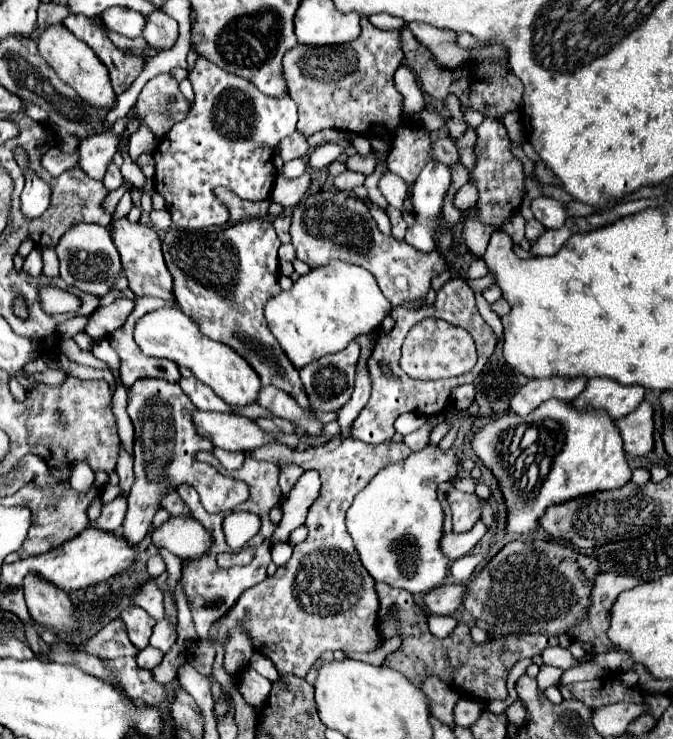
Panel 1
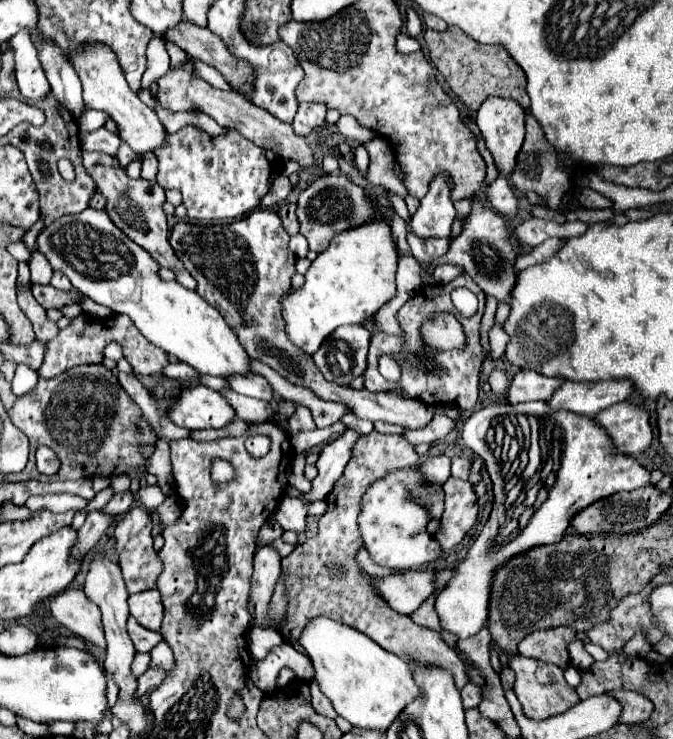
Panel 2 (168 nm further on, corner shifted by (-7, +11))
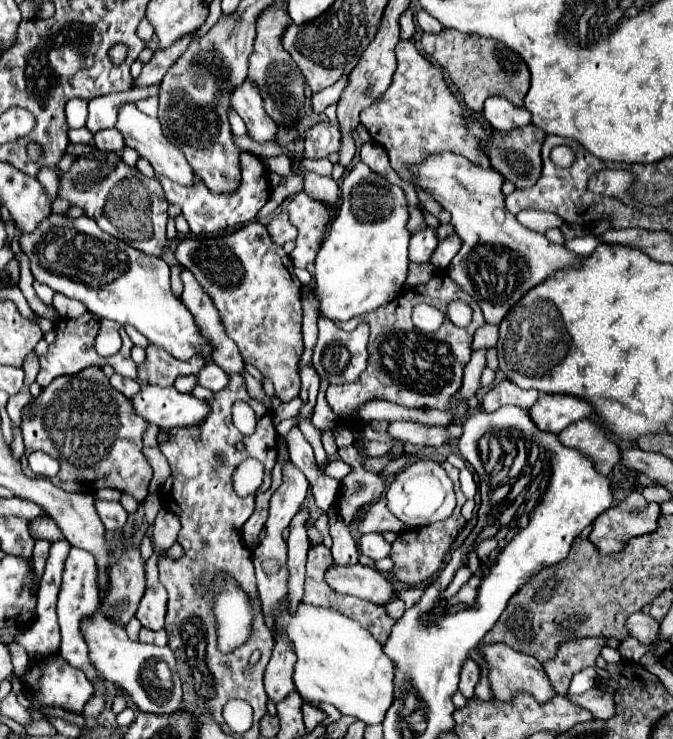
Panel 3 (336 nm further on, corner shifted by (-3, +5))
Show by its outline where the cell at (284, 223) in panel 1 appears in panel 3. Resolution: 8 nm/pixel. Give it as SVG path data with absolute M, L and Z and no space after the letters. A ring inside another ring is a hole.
M287 212L277 214L277 216L267 224L267 230L269 230L273 242L277 242L277 244L281 244L281 246L283 246L287 240L295 240L295 238L297 238L297 230L295 230L295 226L289 222L289 214L287 214Z

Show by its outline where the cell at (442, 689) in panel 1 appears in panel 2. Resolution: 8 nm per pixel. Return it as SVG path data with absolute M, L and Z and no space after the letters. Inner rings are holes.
M373 430L367 436L359 436L343 476L335 482L333 490L327 496L329 510L319 522L319 534L295 546L295 550L287 558L283 558L283 572L287 574L287 588L289 588L289 610L287 610L287 622L281 630L281 636L293 648L305 652L297 644L305 624L315 616L329 616L333 620L339 620L343 624L361 630L363 634L373 638L381 648L397 654L407 662L421 660L423 664L435 664L451 670L455 678L455 686L461 690L469 682L469 678L467 678L467 666L459 658L459 654L451 650L451 646L441 638L439 632L417 626L409 616L391 610L389 604L373 592L369 584L369 576L355 562L355 554L363 544L357 526L363 494L375 480L387 476L387 472L417 466L417 464L419 464L419 456L403 436L379 434L377 430Z

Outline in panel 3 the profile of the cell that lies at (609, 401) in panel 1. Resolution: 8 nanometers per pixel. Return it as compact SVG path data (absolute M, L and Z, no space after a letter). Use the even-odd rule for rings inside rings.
M541 394L539 402L529 408L537 428L547 432L561 432L571 422L589 418L593 412L595 408L589 402L567 394Z

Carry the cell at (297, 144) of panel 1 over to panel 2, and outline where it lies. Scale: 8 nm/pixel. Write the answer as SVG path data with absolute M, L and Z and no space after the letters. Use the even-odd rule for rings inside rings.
M301 102L297 116L293 120L293 128L299 136L307 136L309 132L325 126L327 106L323 102Z

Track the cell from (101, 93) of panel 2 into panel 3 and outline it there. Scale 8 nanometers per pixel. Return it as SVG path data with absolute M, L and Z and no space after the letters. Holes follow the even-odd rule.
M127 102L127 104L119 106L115 128L121 132L121 136L125 140L125 148L133 148L141 158L147 158L151 162L151 166L155 168L155 174L163 174L169 180L179 182L179 184L193 182L193 170L191 170L189 162L183 158L183 152L179 152L171 142L167 142L167 138L163 136L163 130L161 130L161 122L157 118L143 114L133 102Z

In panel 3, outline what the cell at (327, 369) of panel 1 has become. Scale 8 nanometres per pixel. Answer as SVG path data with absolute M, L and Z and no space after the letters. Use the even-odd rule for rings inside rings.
M319 318L319 338L313 348L313 366L321 380L329 384L349 384L355 382L367 366L367 340L369 340L369 326L361 322L353 332L345 332L337 328L335 322L325 322Z

